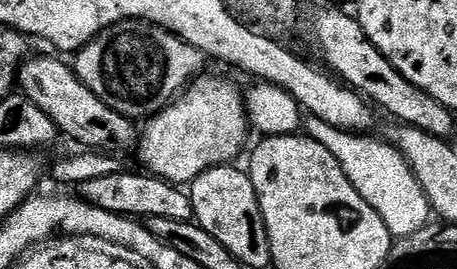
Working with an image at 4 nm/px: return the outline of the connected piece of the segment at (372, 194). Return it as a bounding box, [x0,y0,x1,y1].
[304,119,431,239]

